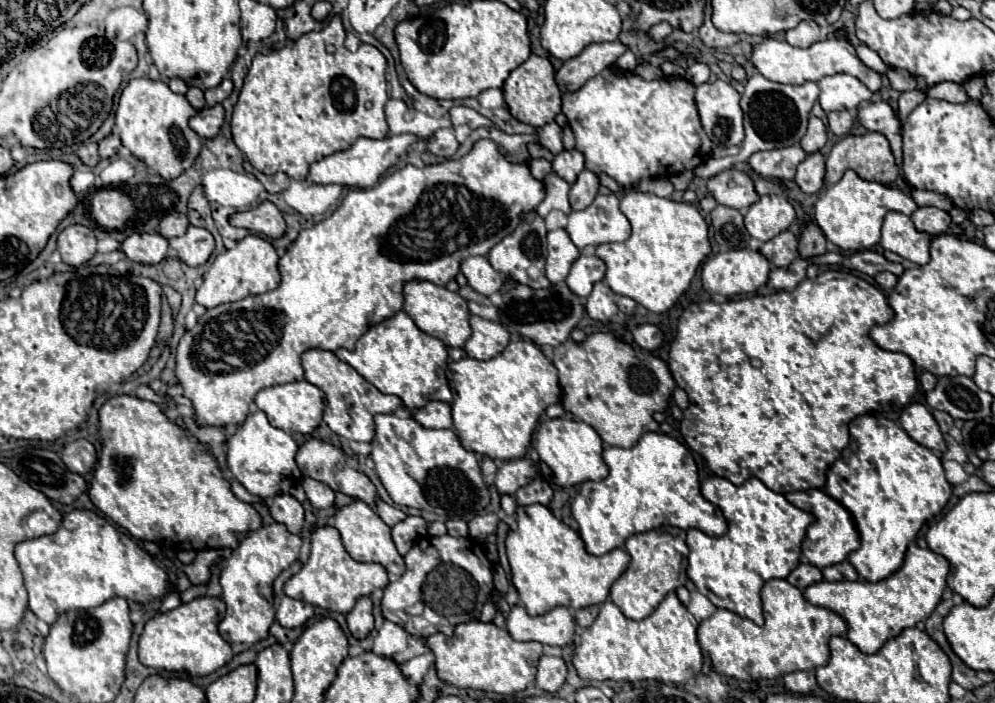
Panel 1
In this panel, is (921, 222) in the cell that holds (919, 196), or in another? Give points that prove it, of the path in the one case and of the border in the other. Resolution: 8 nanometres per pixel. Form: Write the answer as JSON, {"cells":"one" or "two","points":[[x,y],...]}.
{"cells":"two","points":[[919,207],[933,206],[936,208],[941,208],[942,210],[945,210],[946,212],[950,213]]}

